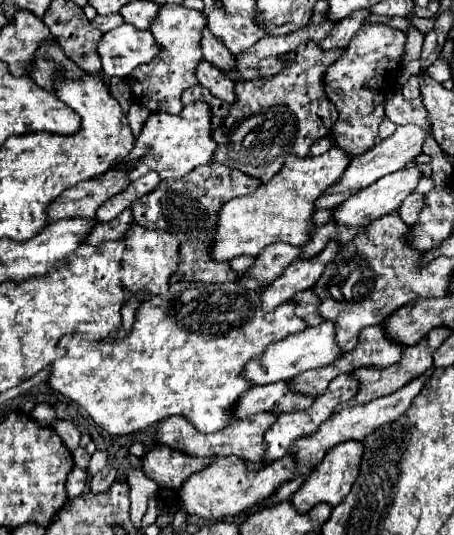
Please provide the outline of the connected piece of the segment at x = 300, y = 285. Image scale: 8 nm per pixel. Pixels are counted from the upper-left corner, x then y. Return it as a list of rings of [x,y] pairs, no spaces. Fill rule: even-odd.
[[[328,242],[328,246],[314,258],[310,260],[294,260],[286,270],[280,280],[268,284],[260,292],[260,300],[264,304],[264,310],[274,310],[278,304],[284,304],[292,300],[292,296],[300,290],[308,290],[314,286],[314,282],[320,278],[324,266],[336,256],[338,242]]]

